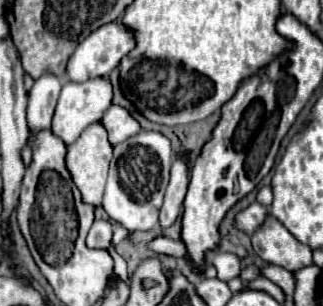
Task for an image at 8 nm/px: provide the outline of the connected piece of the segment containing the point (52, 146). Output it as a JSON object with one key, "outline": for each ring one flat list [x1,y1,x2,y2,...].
{"outline":[[41,130,29,136,31,152,33,152,33,160,25,170,23,180,37,180,39,186,39,176,43,170,55,170,63,176,63,180,71,180,67,168,65,168,65,144,61,144,61,140,57,140,49,130]]}

